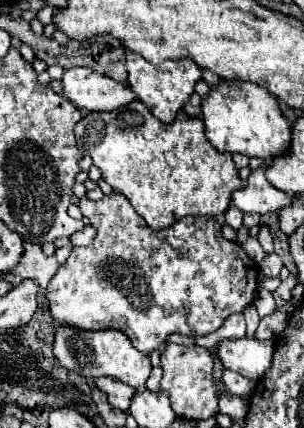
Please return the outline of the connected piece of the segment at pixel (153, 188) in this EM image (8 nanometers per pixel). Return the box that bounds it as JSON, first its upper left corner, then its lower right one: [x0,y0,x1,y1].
[76,100,244,230]

